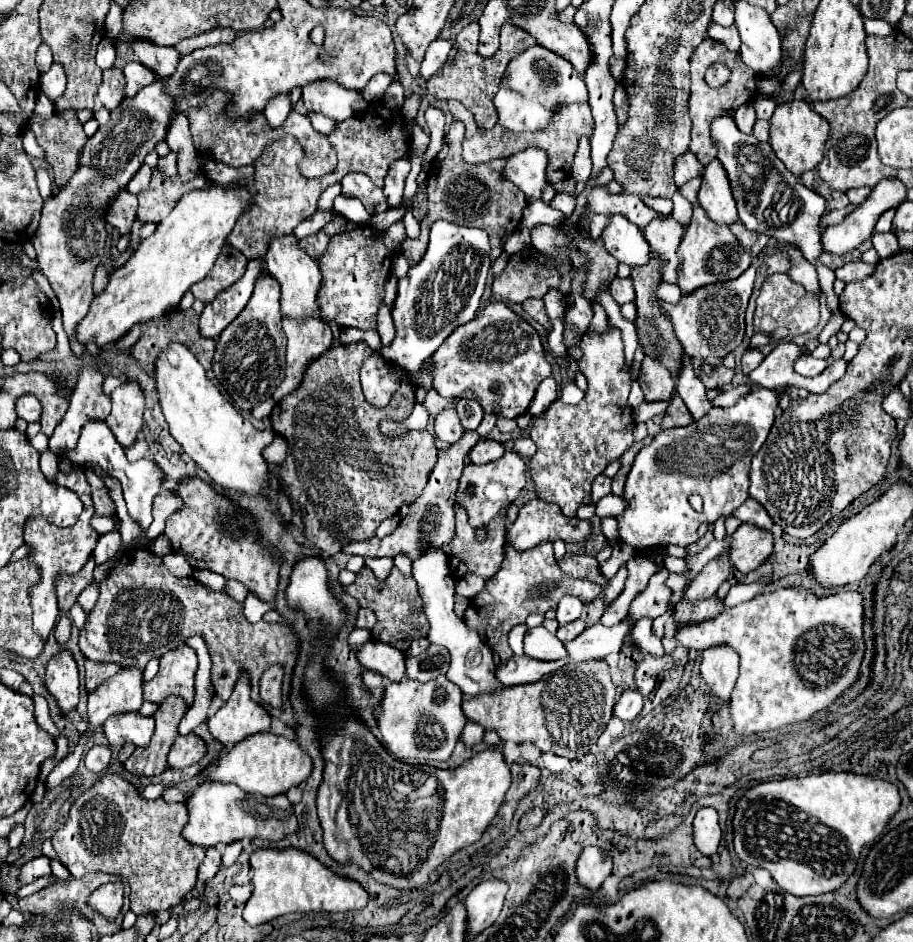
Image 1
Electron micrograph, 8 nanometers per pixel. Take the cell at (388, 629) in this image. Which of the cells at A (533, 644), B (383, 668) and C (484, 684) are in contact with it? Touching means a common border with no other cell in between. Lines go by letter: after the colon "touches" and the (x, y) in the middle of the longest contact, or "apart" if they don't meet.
A: apart
B: touches (389, 644)
C: touches (422, 604)

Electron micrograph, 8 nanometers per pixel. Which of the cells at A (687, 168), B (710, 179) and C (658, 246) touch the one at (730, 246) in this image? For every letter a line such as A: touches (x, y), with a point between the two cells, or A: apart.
A: touches (688, 180)
B: touches (705, 210)
C: touches (678, 256)

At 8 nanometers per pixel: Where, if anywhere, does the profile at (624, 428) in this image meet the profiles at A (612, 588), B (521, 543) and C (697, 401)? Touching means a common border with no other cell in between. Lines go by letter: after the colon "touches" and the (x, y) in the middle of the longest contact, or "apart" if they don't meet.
A: apart
B: touches (554, 504)
C: apart

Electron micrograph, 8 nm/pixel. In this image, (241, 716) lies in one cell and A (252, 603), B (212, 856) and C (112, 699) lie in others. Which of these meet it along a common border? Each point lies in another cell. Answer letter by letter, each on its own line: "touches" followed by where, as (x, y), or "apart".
A: apart
B: apart
C: apart

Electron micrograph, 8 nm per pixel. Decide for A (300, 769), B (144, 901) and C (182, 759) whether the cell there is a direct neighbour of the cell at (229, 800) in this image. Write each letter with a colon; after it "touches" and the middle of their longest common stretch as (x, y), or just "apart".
A: touches (241, 788)
B: touches (184, 826)
C: apart

